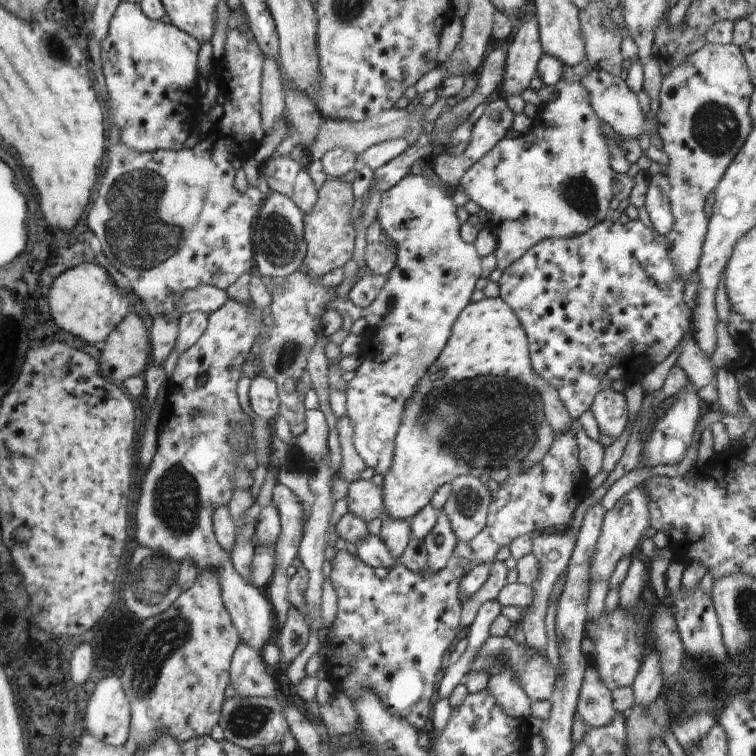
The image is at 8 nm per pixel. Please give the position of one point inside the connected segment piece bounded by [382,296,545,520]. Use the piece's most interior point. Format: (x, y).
(477, 407)

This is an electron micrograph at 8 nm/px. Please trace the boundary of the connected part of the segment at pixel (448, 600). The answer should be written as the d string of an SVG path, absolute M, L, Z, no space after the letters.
M347 550L339 551L336 558L328 564L327 570L327 576L331 579L332 586L334 586L334 591L337 595L338 611L336 618L334 618L334 623L330 628L331 632L327 635L326 642L324 643L326 653L328 654L325 658L322 658L322 676L329 680L334 686L336 692L342 692L342 694L346 694L346 696L352 700L356 700L356 698L358 698L360 694L364 694L364 692L372 692L392 716L404 719L410 724L410 726L412 726L412 728L417 731L422 731L426 725L428 716L430 716L430 711L432 710L432 695L436 692L436 689L434 689L434 684L436 684L436 674L438 674L442 668L442 657L444 656L444 652L449 649L457 636L461 636L464 633L459 628L462 602L459 599L458 594L461 578L465 576L469 569L470 566L468 564L468 559L461 558L455 553L452 558L448 560L445 568L442 568L440 572L436 572L436 574L432 574L430 577L416 575L408 570L406 566L397 564L392 570L389 570L388 576L381 580L376 577L376 574L374 573L375 570L364 564L362 560L357 558L357 556L350 554Z

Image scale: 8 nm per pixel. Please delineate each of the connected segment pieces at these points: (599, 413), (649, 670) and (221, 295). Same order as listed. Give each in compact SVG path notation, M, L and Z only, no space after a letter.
M613 389L596 394L591 407L600 433L615 441L626 429L629 422L627 403L620 392Z
M655 649L643 658L631 688L634 690L635 704L646 708L660 696L660 692L665 688L660 656Z
M200 285L184 291L176 299L179 300L176 308L180 308L184 313L200 311L209 315L224 306L229 296L225 290L210 285Z

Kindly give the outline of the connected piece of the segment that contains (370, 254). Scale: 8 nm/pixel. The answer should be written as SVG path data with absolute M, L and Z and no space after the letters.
M377 221L366 230L366 252L363 264L375 275L386 276L396 267L396 245L392 242Z

